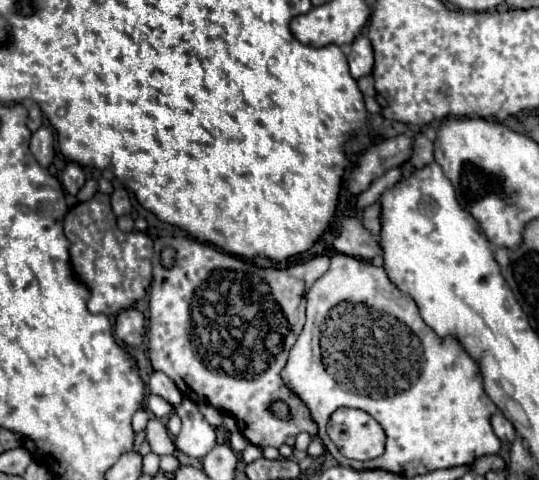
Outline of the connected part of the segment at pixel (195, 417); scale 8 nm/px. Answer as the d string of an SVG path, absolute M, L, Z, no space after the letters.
M183 399L175 413L183 423L181 433L175 437L177 449L189 457L205 457L215 447L215 429L205 421L197 403L189 399Z

